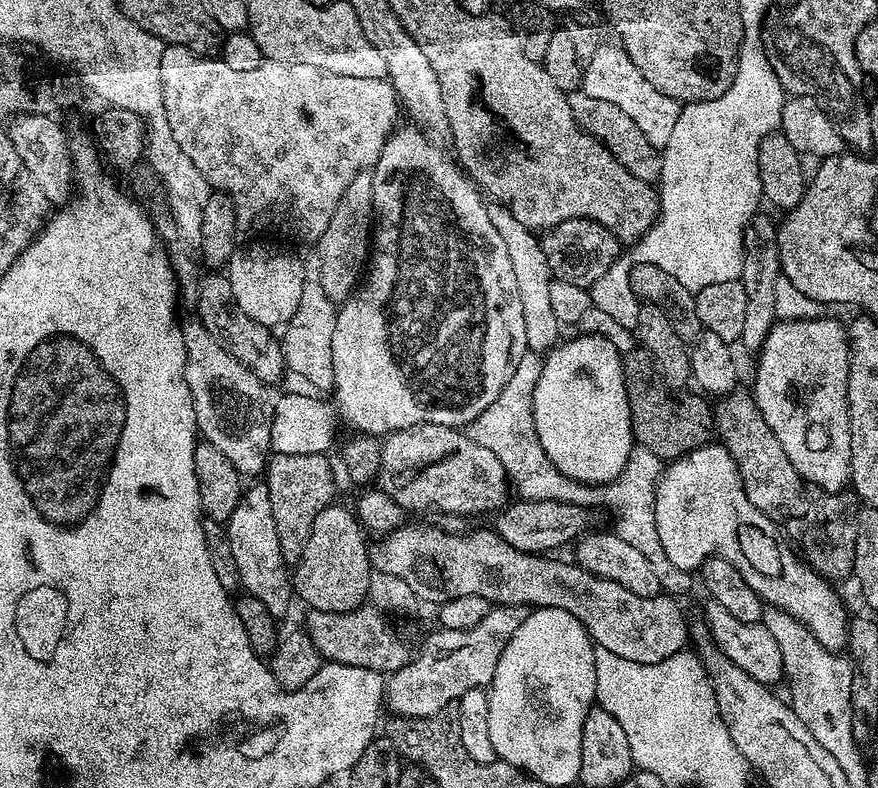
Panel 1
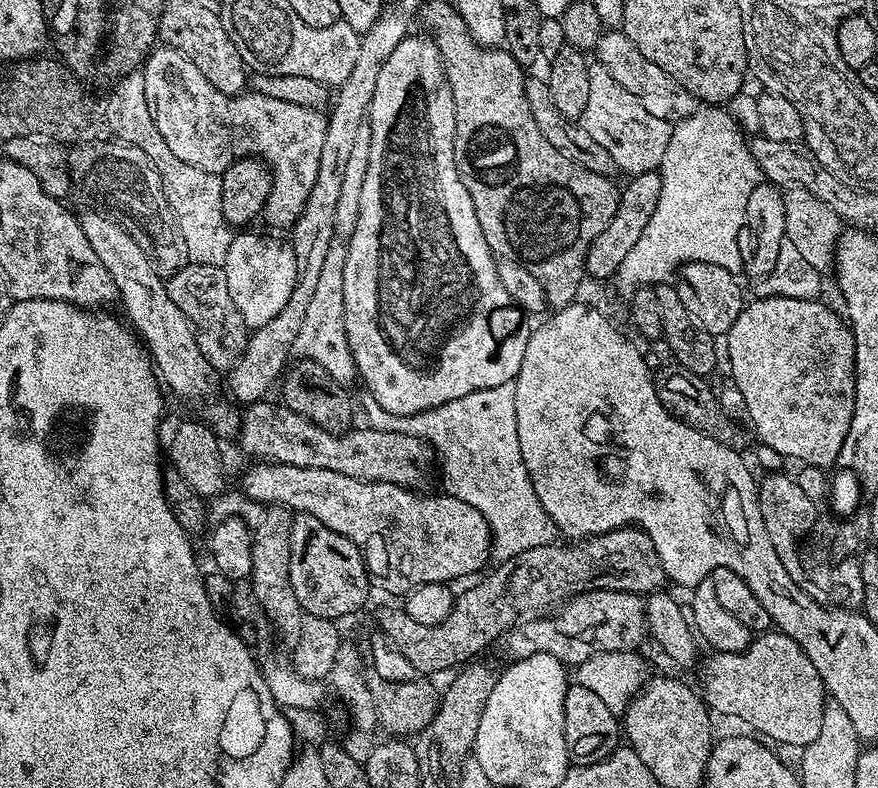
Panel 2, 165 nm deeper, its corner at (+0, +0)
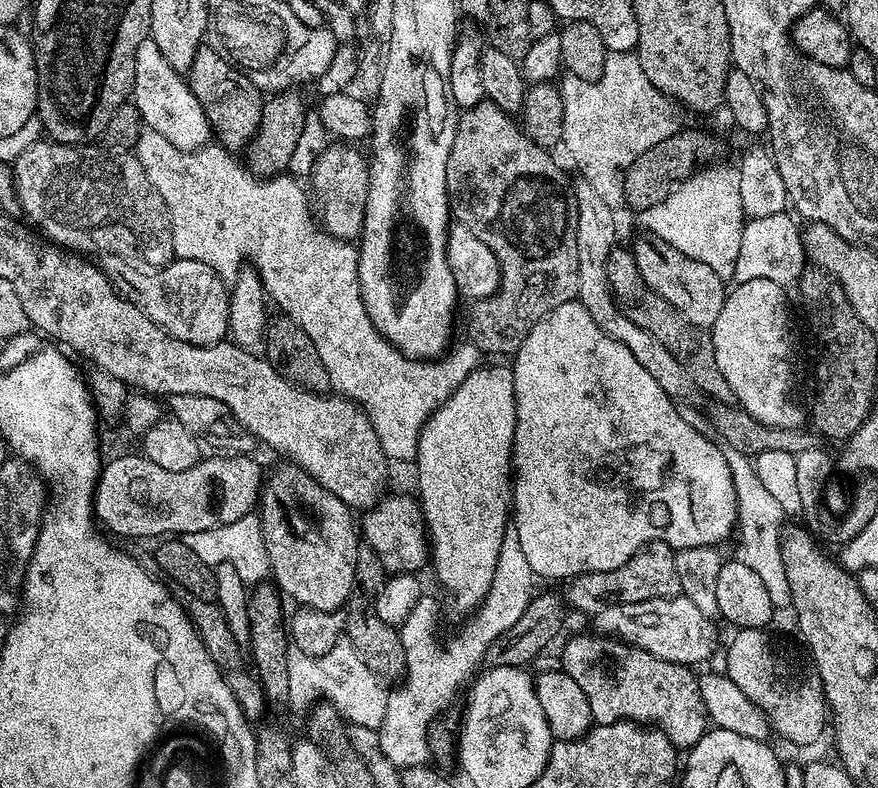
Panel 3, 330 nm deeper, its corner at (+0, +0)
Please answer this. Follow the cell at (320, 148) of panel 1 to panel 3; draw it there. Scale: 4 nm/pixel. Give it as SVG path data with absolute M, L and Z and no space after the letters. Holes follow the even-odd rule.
M151 38L144 40L142 46L138 46L130 96L133 101L136 99L134 108L141 121L184 152L203 149L209 143L210 125L203 106L192 92L187 79L176 72L174 66L166 62L166 58L162 58L162 50L158 50Z

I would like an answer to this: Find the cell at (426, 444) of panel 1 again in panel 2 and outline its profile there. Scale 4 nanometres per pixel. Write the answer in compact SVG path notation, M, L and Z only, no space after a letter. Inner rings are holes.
M271 399L258 400L243 409L238 441L248 456L257 461L289 464L318 470L338 470L350 478L366 482L386 482L413 490L428 476L428 463L434 460L429 445L405 432L387 432L371 426L353 427L347 432L322 430L313 420L294 414L283 402L271 404Z

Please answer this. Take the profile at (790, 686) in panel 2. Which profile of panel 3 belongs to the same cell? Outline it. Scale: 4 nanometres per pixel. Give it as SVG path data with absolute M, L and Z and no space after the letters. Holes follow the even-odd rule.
M742 628L735 634L737 636L728 644L726 675L734 682L734 686L738 686L738 690L742 690L742 694L746 694L746 698L750 698L750 702L754 702L770 717L771 731L775 735L777 732L782 739L789 740L792 744L812 744L823 732L825 735L826 721L829 719L830 713L828 703L824 701L824 686L820 682L820 677L809 674L805 678L804 684L796 684L795 678L788 676L787 670L780 665L780 660L776 657L775 650L772 649L772 640L767 636L769 633L765 629ZM787 688L792 688L792 693L789 696L784 693Z

